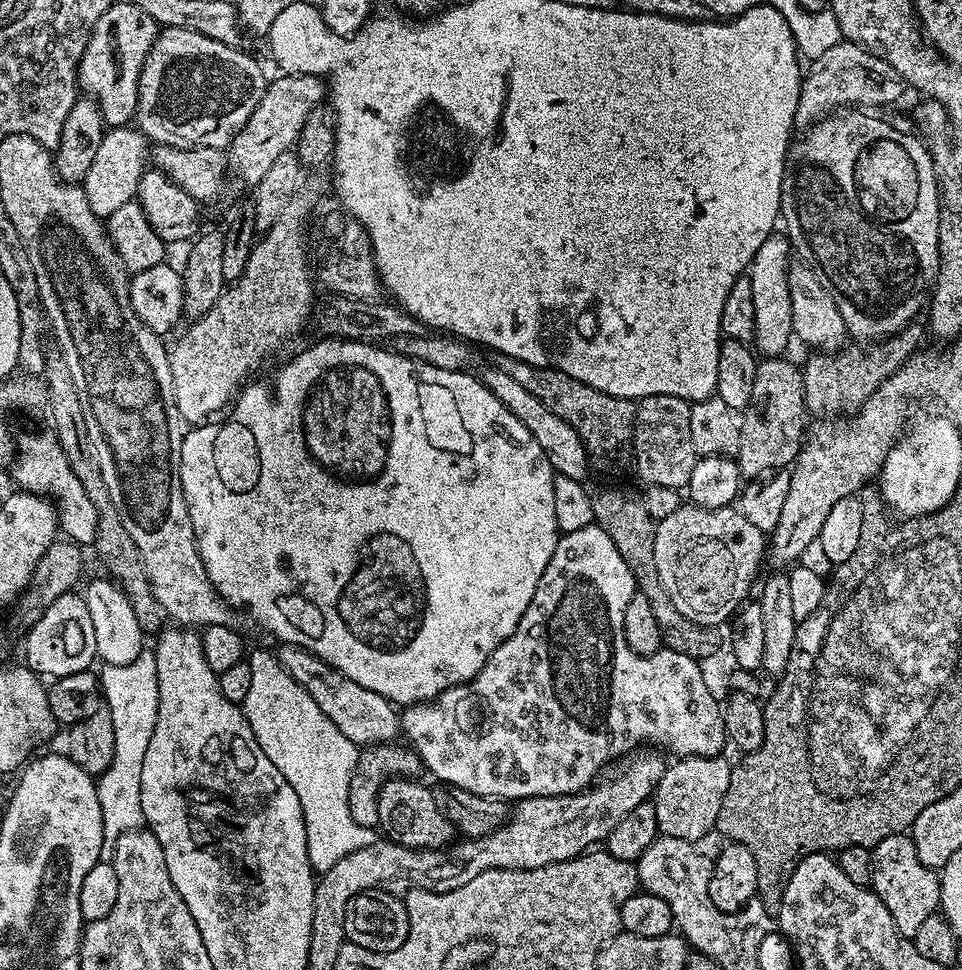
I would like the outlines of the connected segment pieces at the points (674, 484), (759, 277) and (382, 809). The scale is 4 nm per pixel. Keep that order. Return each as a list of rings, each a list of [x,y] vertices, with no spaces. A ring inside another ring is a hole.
[[[646,396],[636,407],[633,463],[634,472],[646,486],[666,486],[682,490],[694,472],[697,454],[690,442],[691,403],[677,396]]]
[[[773,234],[758,246],[758,254],[754,254],[747,276],[754,286],[754,330],[756,339],[754,348],[761,357],[776,358],[781,355],[784,340],[792,340],[792,311],[790,310],[790,286],[788,270],[790,267],[790,245],[787,235]]]
[[[393,778],[386,781],[378,794],[379,831],[384,831],[389,841],[417,850],[444,850],[453,843],[452,823],[442,814],[436,793],[419,784],[416,778]],[[453,836],[453,837],[452,837]]]

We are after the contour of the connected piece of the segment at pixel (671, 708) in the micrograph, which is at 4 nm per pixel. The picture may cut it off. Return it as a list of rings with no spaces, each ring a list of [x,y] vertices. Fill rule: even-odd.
[[[594,522],[582,530],[563,533],[538,582],[538,590],[534,590],[534,598],[530,598],[530,606],[526,606],[526,614],[522,614],[514,634],[510,634],[506,642],[502,642],[492,651],[486,666],[482,666],[479,674],[466,684],[454,686],[442,695],[435,696],[433,700],[405,707],[399,713],[403,739],[409,740],[405,741],[410,745],[412,751],[418,754],[421,765],[427,771],[429,768],[440,779],[441,785],[461,788],[470,794],[479,796],[492,796],[496,800],[519,802],[531,796],[569,796],[575,792],[582,792],[601,775],[599,772],[603,770],[607,760],[618,759],[619,761],[633,750],[639,749],[641,745],[655,746],[665,753],[673,752],[672,756],[676,758],[719,757],[724,752],[723,748],[726,748],[724,717],[721,705],[718,700],[716,704],[707,682],[704,681],[703,670],[696,665],[699,664],[697,657],[667,650],[661,650],[649,656],[639,656],[626,646],[626,638],[622,630],[622,614],[626,610],[626,602],[630,602],[630,598],[637,591],[636,580],[630,574],[630,566],[622,562],[622,554],[618,554],[606,530],[602,530]]]

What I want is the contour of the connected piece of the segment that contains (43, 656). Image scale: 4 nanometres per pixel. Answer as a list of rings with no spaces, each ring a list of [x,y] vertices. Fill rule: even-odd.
[[[76,592],[64,594],[50,604],[39,620],[27,629],[26,634],[25,665],[44,678],[56,679],[66,674],[85,672],[97,657],[90,612],[83,597]]]

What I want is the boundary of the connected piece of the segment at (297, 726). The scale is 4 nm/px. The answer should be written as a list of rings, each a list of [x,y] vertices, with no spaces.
[[[271,651],[256,652],[251,656],[252,653],[246,660],[250,666],[250,694],[246,694],[242,705],[244,716],[248,719],[246,728],[254,734],[266,758],[270,758],[270,762],[274,762],[274,766],[282,770],[282,778],[286,778],[286,782],[294,786],[294,794],[298,796],[304,815],[306,846],[312,871],[321,874],[330,870],[334,862],[363,848],[370,848],[374,843],[373,829],[358,826],[358,822],[350,818],[348,791],[350,774],[356,765],[358,745],[350,742],[350,738],[346,738],[346,734],[342,734],[342,730],[338,730],[338,726],[334,726],[334,722],[330,722],[330,718],[326,718],[326,714],[318,710],[318,702],[314,702],[314,698],[310,698],[310,694],[306,694],[306,690],[302,690],[298,682],[294,682],[294,678],[290,678],[290,674],[284,672],[283,666],[277,662]]]

